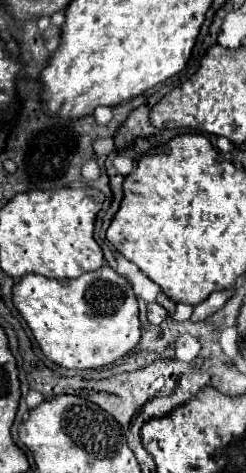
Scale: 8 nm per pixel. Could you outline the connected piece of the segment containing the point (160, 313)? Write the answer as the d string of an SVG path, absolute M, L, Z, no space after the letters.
M153 303L153 305L149 305L147 319L149 319L151 325L161 325L167 319L167 311L159 303Z

